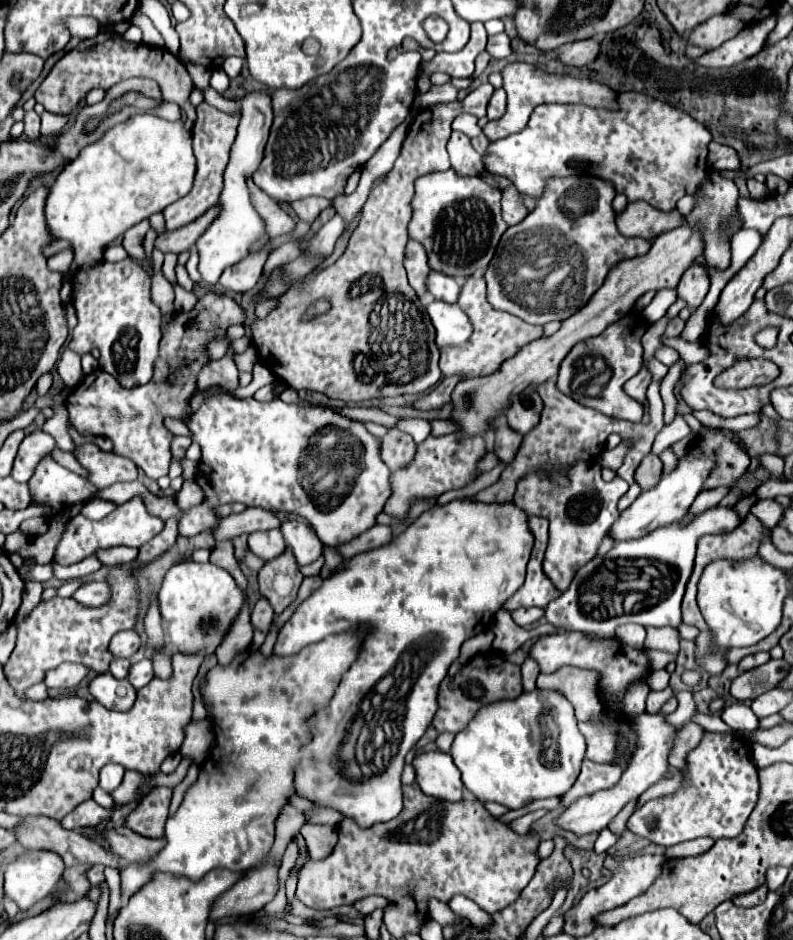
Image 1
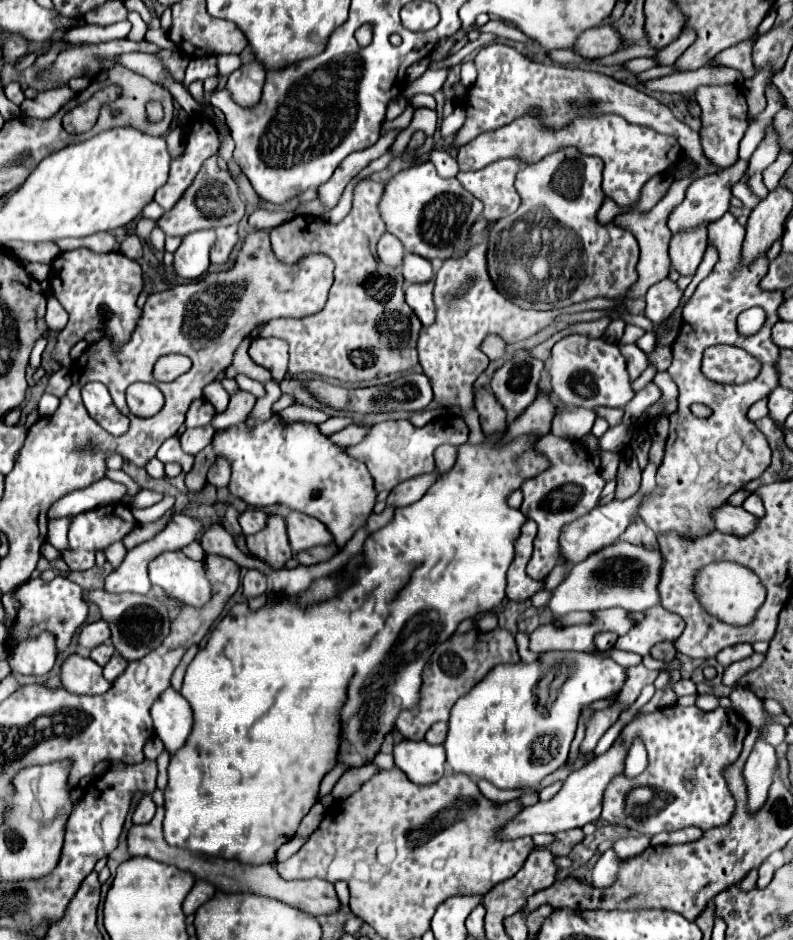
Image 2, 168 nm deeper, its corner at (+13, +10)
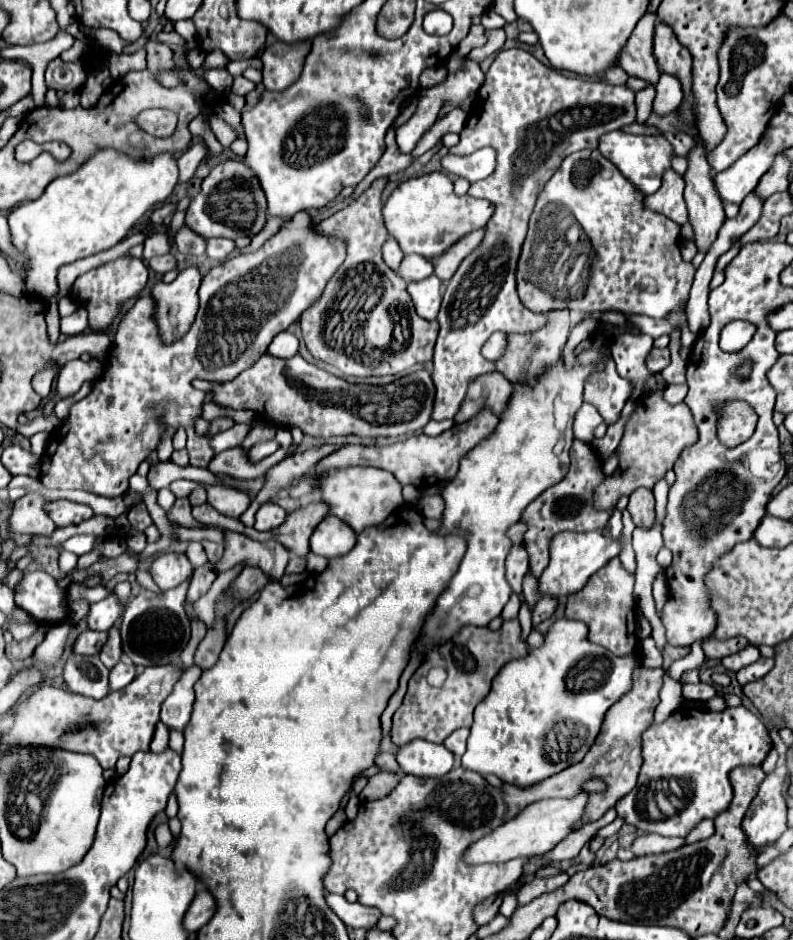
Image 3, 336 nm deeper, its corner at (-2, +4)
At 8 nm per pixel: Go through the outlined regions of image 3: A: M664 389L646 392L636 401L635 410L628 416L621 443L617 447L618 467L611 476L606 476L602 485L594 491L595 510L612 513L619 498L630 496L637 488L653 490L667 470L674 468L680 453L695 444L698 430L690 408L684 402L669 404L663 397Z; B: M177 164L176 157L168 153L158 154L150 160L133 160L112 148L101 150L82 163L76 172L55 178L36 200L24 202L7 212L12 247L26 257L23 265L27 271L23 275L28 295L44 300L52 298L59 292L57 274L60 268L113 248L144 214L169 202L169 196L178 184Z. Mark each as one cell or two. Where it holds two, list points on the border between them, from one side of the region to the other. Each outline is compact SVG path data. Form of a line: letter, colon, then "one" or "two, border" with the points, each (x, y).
A: one
B: one

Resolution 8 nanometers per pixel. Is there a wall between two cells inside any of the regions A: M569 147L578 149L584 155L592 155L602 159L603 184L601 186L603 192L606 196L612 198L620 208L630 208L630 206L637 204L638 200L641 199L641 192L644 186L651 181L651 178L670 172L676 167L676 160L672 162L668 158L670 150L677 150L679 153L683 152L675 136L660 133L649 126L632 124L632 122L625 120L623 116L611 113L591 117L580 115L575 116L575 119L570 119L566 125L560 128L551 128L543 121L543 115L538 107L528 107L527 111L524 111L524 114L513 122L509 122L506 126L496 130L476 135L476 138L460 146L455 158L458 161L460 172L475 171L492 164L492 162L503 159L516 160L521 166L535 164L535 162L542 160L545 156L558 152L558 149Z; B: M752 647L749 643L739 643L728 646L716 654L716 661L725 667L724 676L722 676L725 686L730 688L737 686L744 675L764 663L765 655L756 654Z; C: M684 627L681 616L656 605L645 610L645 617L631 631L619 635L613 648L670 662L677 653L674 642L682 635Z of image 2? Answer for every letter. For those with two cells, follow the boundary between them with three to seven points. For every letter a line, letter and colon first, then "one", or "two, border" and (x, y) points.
A: one
B: two, border (753, 652), (739, 659), (725, 667)
C: two, border (673, 642), (659, 641), (649, 651), (650, 654)

